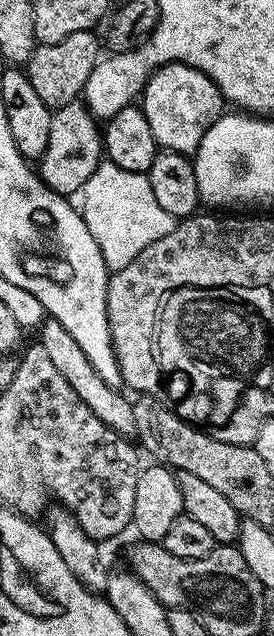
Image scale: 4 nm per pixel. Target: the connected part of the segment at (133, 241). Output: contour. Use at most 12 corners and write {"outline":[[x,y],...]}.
{"outline":[[103,160],[79,192],[110,272],[179,221],[148,173]]}

